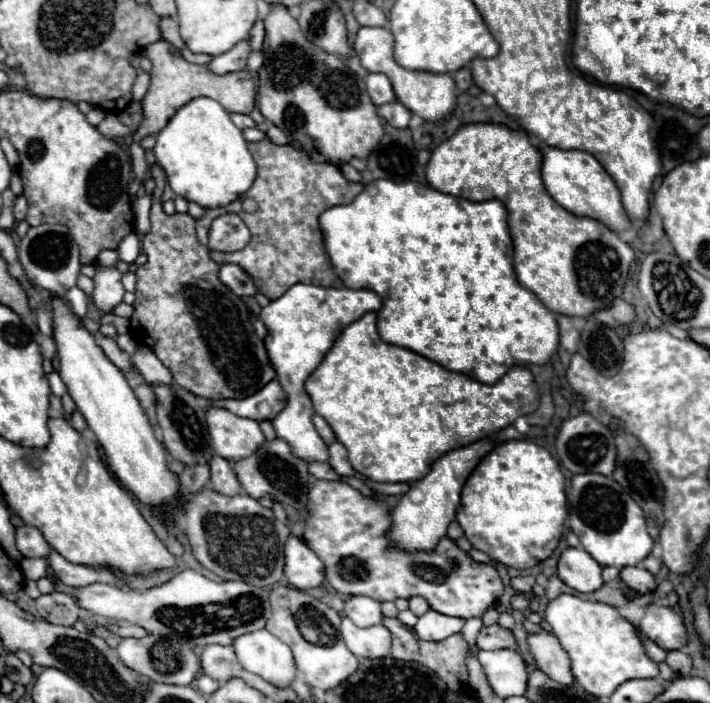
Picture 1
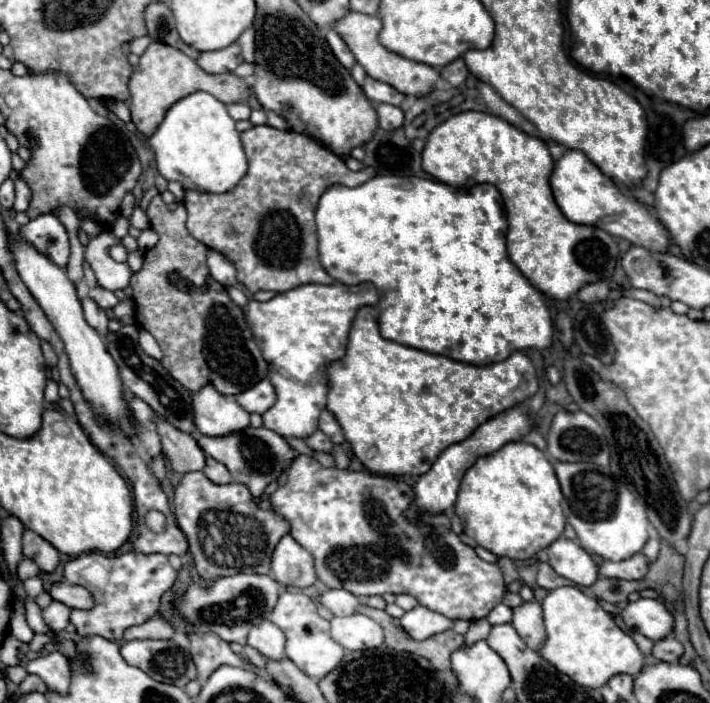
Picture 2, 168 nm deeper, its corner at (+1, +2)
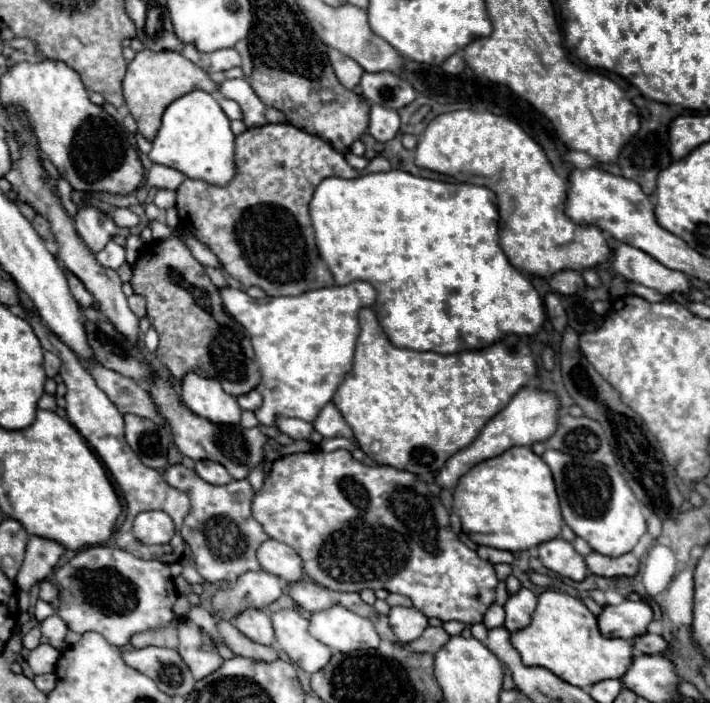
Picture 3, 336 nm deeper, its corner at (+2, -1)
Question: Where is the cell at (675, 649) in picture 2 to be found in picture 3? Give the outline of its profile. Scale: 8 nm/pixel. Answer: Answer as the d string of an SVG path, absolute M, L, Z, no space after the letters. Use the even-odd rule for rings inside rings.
M643 633L639 637L633 639L633 647L639 653L647 653L647 655L659 655L667 649L667 643L661 635L653 635L653 633Z

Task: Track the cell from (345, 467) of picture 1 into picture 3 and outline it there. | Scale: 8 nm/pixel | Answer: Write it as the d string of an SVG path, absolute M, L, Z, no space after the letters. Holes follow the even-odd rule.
M277 417L275 421L275 427L289 435L291 439L309 439L311 431L313 431L313 425L303 421L303 419L293 419L293 417Z

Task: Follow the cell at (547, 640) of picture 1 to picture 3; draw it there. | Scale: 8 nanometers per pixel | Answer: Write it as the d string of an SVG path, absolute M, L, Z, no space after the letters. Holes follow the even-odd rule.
M521 587L517 593L509 595L505 607L505 629L507 631L517 631L525 625L529 625L531 621L531 613L535 611L537 605L537 597L531 589Z

